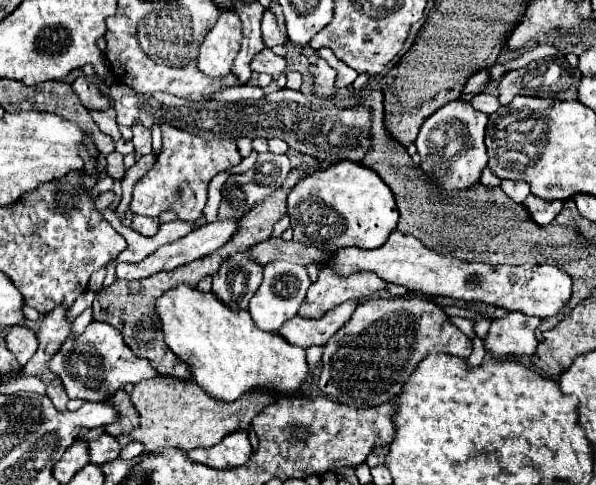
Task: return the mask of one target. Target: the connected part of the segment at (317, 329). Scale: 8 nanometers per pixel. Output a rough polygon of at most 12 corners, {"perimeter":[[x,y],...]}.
{"perimeter":[[349,299],[319,319],[295,315],[279,329],[303,349],[325,345],[351,319]]}

